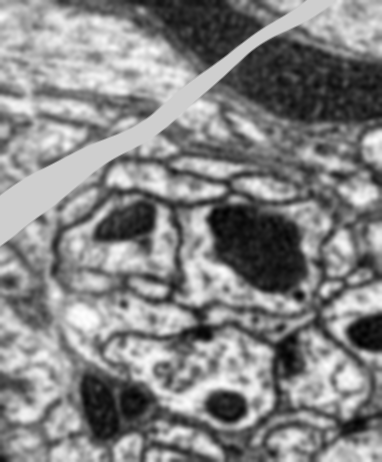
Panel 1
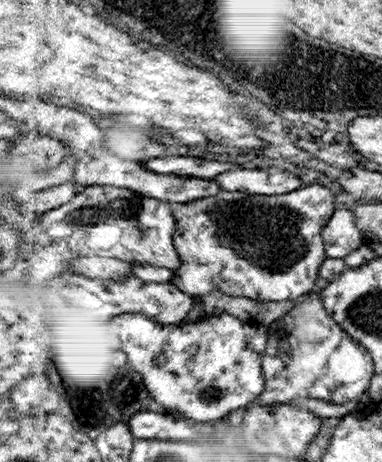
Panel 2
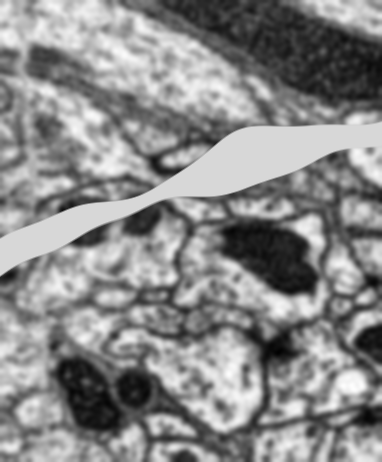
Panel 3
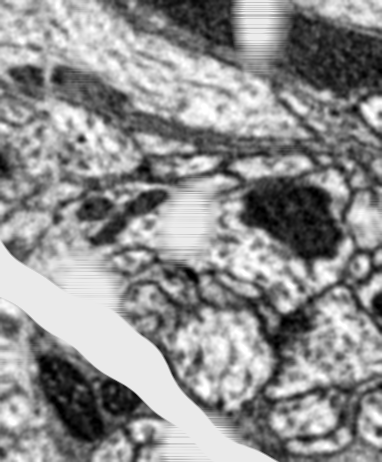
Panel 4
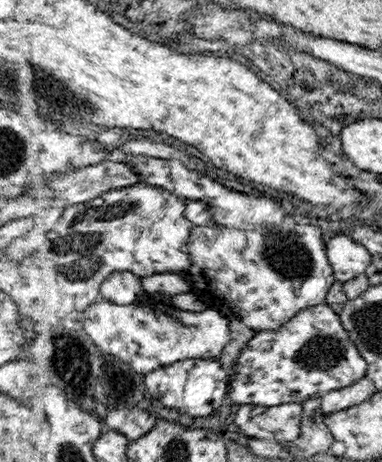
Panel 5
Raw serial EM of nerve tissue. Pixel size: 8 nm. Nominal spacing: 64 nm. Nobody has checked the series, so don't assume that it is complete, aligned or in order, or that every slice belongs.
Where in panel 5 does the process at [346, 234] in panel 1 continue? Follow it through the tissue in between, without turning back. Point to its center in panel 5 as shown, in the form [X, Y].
[349, 261]

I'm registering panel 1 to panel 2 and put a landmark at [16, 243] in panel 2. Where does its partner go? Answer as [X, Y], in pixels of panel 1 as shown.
[35, 265]

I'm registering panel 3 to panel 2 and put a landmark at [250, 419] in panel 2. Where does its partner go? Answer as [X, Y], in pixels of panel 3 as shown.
[258, 439]

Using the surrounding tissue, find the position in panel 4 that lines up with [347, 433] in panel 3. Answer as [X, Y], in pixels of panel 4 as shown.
[372, 399]

